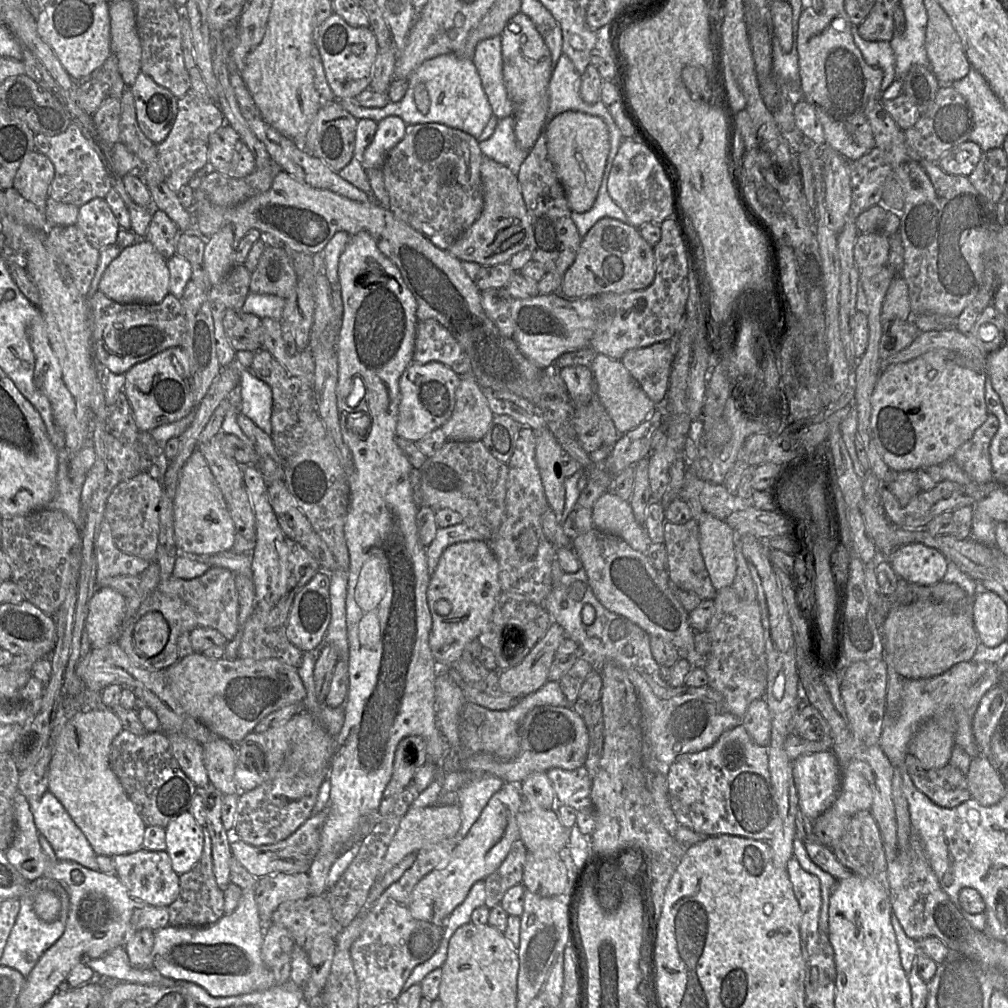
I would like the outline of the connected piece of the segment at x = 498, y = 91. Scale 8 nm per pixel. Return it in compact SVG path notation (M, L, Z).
M501 36L479 42L472 61L481 78L493 115L498 119L512 116L515 107L508 97L503 79Z

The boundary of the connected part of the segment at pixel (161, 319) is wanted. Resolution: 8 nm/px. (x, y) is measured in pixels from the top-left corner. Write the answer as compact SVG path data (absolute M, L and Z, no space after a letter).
M101 291L86 296L89 307L92 349L95 360L114 374L125 374L133 365L168 348L181 346L186 319L180 301L168 293L158 304L121 304Z

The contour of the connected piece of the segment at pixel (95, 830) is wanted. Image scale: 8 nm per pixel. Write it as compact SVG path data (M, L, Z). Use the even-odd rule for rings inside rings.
M111 708L80 711L62 728L50 762L49 791L61 802L100 856L130 854L143 848L146 825L109 763L111 743L122 729L119 717Z

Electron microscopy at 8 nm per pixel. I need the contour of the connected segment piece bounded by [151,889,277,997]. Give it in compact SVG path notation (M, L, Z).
M255 889L242 890L237 908L211 925L181 927L168 924L156 930L151 968L167 978L193 982L214 997L265 991L277 984L273 973L262 960L264 933Z

